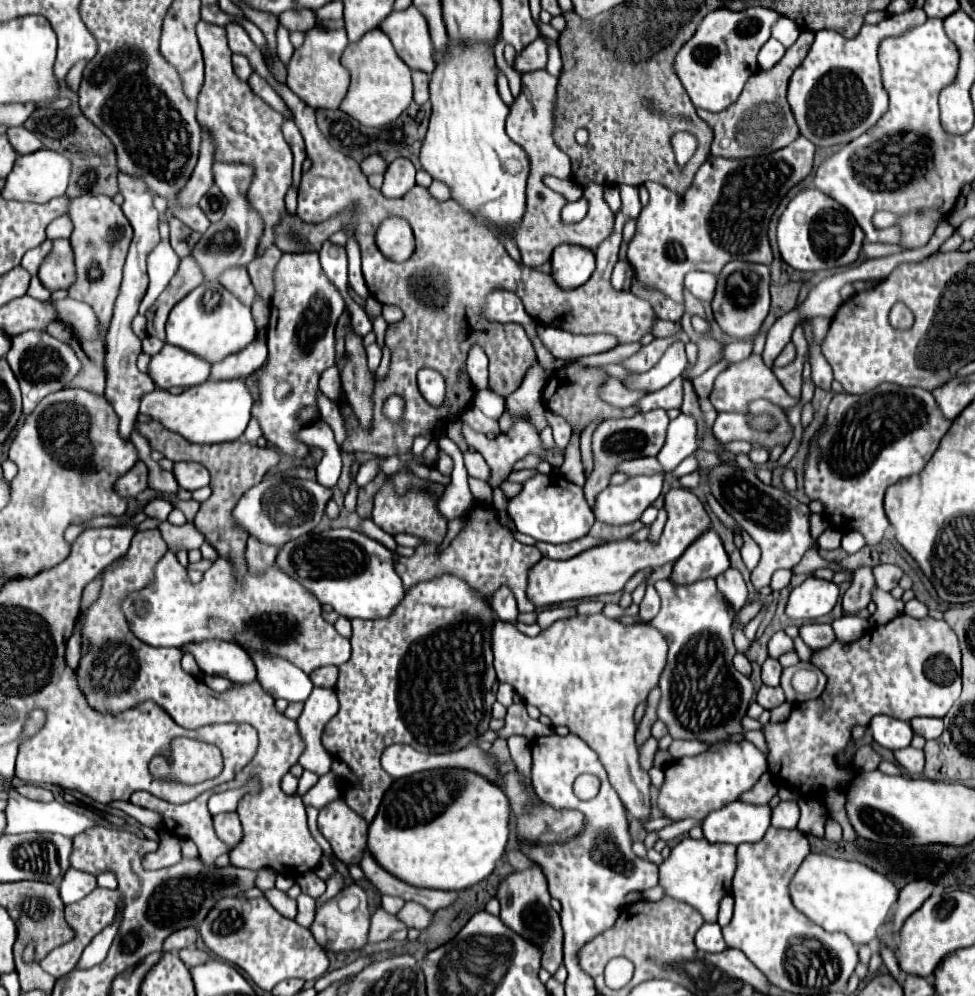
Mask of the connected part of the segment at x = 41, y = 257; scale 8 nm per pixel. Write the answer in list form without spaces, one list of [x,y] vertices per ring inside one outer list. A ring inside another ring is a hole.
[[[47,239],[45,243],[41,243],[39,247],[35,247],[35,249],[31,249],[31,251],[27,251],[25,255],[23,255],[23,267],[31,273],[31,275],[37,275],[37,271],[39,271],[39,267],[41,267],[41,263],[45,261],[45,257],[49,255],[49,251],[51,251],[51,247],[53,247],[53,241],[51,239]]]

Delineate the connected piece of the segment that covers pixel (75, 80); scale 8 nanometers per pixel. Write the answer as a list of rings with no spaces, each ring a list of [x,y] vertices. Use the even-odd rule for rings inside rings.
[[[79,61],[79,63],[77,63],[77,65],[75,65],[71,71],[69,71],[69,75],[67,75],[65,83],[67,83],[67,87],[69,87],[71,91],[77,91],[79,81],[81,81],[81,73],[83,73],[85,65],[87,65],[87,61]]]

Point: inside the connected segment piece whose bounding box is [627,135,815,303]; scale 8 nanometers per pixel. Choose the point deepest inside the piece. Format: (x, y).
(727, 210)

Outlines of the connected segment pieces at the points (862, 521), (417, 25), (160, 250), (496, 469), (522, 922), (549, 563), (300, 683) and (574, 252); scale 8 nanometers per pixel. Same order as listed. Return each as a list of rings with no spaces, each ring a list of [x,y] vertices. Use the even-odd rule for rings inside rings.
[[[883,383],[865,395],[835,393],[827,411],[827,421],[811,447],[811,455],[805,465],[805,493],[809,499],[821,499],[825,503],[825,517],[835,529],[841,533],[859,531],[863,533],[867,545],[875,545],[883,539],[883,533],[889,527],[889,519],[883,511],[883,495],[887,487],[899,479],[919,473],[937,451],[939,441],[949,427],[951,421],[937,411],[933,395],[919,387]]]
[[[411,5],[405,11],[389,13],[379,29],[387,33],[397,55],[409,69],[419,69],[425,73],[431,73],[435,69],[429,27],[417,7]]]
[[[161,241],[147,257],[147,273],[149,273],[149,287],[141,301],[139,313],[147,313],[147,309],[155,303],[155,299],[161,295],[161,291],[169,285],[171,277],[175,275],[179,265],[179,257],[171,249],[169,241]]]
[[[513,419],[513,429],[495,437],[493,441],[481,437],[483,445],[479,445],[479,433],[471,431],[471,427],[465,427],[465,423],[461,423],[461,435],[469,449],[475,449],[485,457],[491,469],[491,475],[487,479],[491,487],[499,487],[501,483],[505,483],[509,473],[513,471],[513,465],[525,455],[545,455],[545,451],[541,449],[539,433],[525,419]]]
[[[533,863],[529,869],[513,871],[503,881],[499,881],[495,897],[501,903],[501,915],[499,915],[501,921],[521,937],[539,945],[543,949],[541,965],[549,973],[555,973],[563,963],[563,931],[559,923],[559,913],[549,903],[551,895],[547,891],[547,879],[543,869],[537,863]]]
[[[669,489],[665,495],[665,509],[667,509],[667,523],[663,529],[663,535],[657,545],[649,541],[611,541],[593,549],[587,549],[585,553],[579,553],[577,557],[571,557],[567,561],[555,561],[549,557],[543,557],[539,563],[535,563],[529,569],[527,579],[527,595],[537,607],[557,605],[563,601],[579,601],[589,599],[595,595],[605,593],[619,593],[623,585],[641,569],[655,569],[669,561],[677,561],[683,551],[711,527],[711,519],[703,507],[703,503],[693,495],[689,489]]]
[[[245,647],[245,651],[255,663],[257,681],[263,691],[267,691],[273,699],[307,701],[313,691],[309,675],[305,675],[299,667],[293,667],[287,659],[277,659],[275,655],[253,655],[249,647]]]
[[[559,245],[551,255],[551,277],[559,287],[583,285],[595,271],[595,255],[585,247]]]

